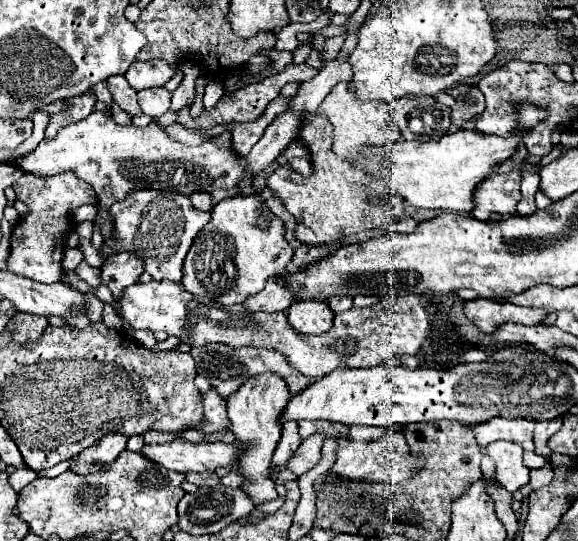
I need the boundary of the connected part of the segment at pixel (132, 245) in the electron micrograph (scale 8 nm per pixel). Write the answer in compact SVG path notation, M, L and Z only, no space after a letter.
M136 190L126 200L112 204L108 208L114 232L106 238L106 244L100 248L100 256L108 258L118 252L132 252L144 262L144 270L154 280L182 280L182 264L190 250L194 236L208 224L210 212L196 210L188 196L176 192L158 192L158 190Z

